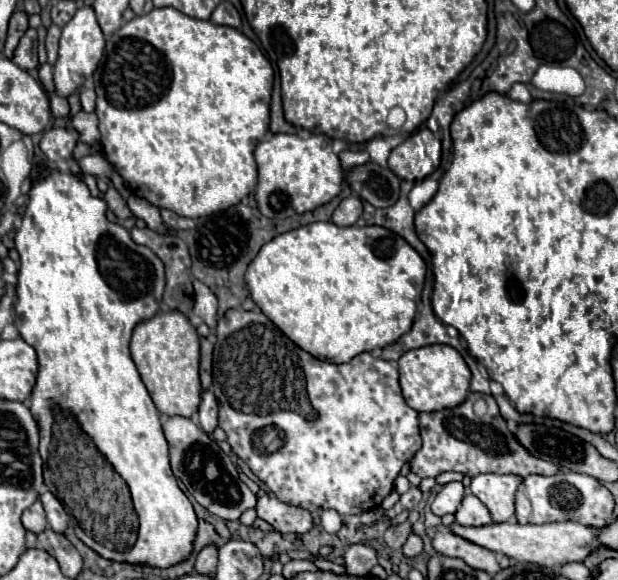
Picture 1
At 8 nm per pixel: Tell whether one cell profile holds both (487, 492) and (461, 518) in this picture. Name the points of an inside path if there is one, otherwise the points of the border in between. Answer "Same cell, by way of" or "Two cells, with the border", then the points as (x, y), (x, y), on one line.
Two cells, with the border (468, 490), (472, 492), (474, 496), (477, 496), (482, 501), (482, 504), (484, 504), (484, 506), (488, 508), (490, 514), (492, 515), (493, 522)

